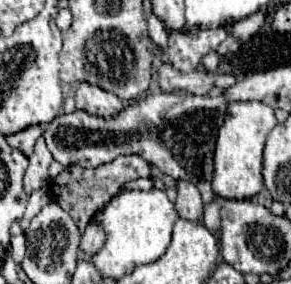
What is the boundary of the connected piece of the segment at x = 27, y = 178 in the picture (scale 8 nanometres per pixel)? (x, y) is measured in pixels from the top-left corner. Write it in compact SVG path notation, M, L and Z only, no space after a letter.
M40 137L36 147L34 147L34 153L30 157L30 165L26 169L26 175L24 175L24 189L26 189L28 195L32 191L38 191L38 189L42 189L42 187L46 187L50 183L50 175L48 175L50 163L52 163L52 155L46 149L44 139Z

